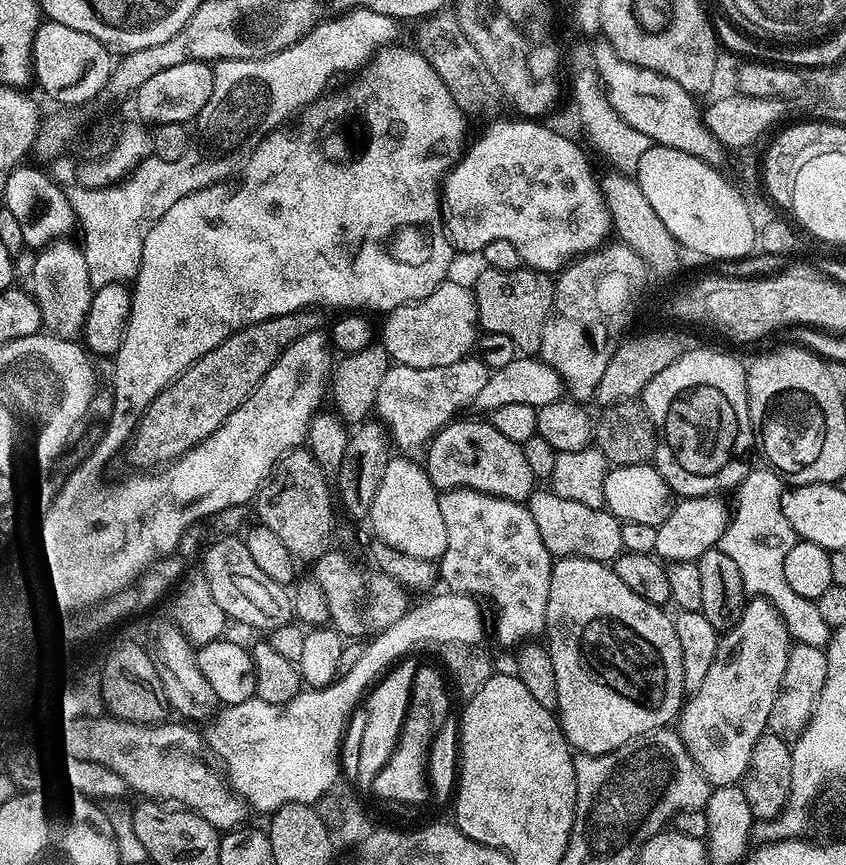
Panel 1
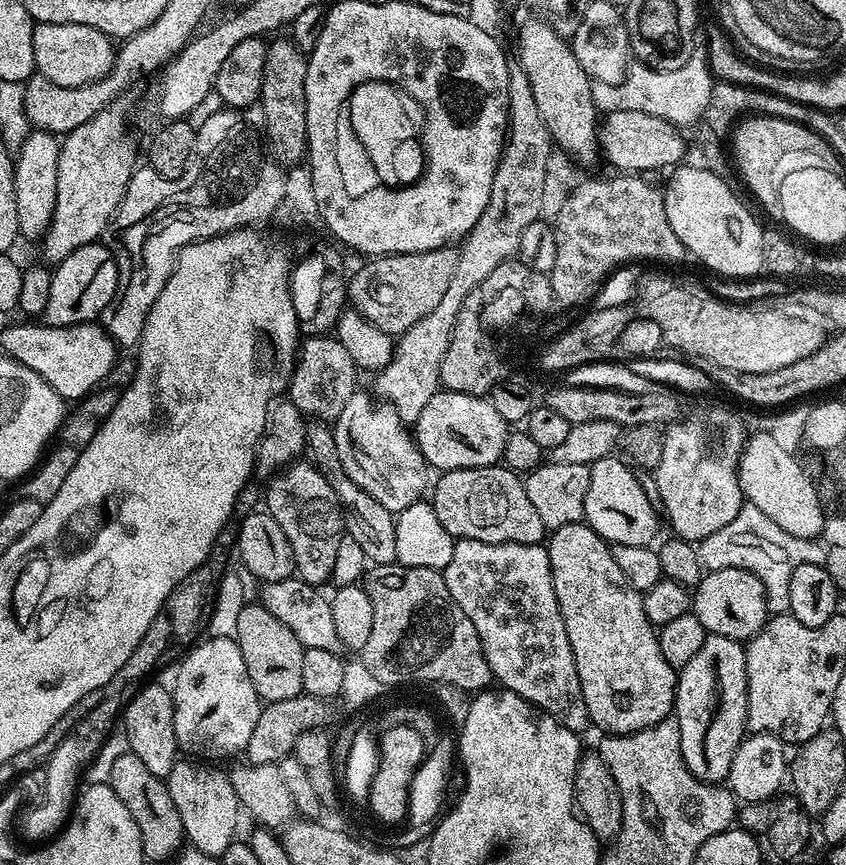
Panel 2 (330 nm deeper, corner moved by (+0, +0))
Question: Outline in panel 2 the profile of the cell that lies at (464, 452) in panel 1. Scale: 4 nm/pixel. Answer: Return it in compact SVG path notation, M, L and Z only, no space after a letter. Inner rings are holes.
M502 464L466 467L443 471L438 477L430 502L453 539L491 544L539 544L545 539L542 518L527 497L523 479L511 468Z

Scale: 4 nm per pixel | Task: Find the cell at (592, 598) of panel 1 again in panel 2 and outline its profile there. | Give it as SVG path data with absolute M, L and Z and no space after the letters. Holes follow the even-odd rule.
M581 522L555 529L546 547L589 721L605 733L627 734L669 719L676 702L677 669L663 657L657 629L646 618L643 595L618 570L608 541Z

